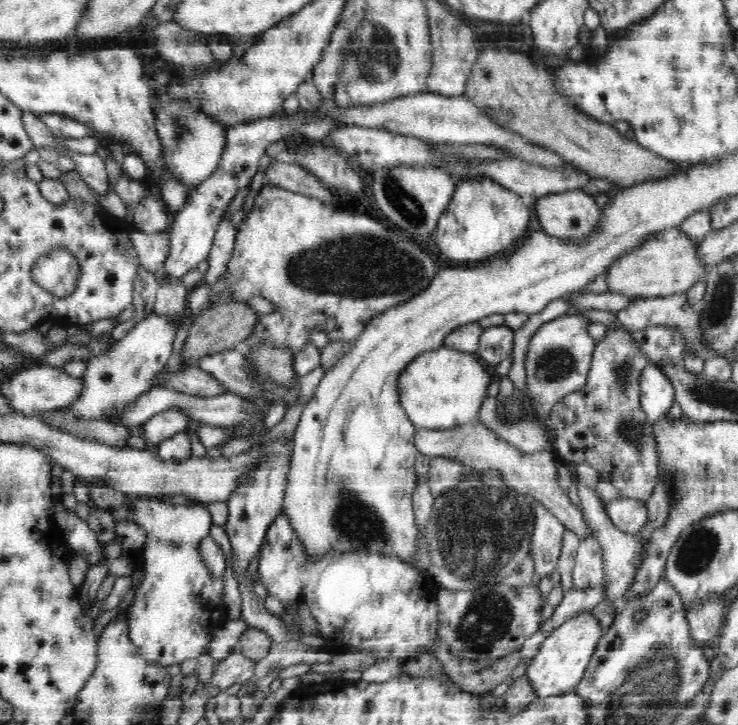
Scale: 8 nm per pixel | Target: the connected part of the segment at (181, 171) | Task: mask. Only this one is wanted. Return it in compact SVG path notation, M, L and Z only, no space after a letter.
M188 99L186 102L164 100L158 104L155 129L164 147L164 161L168 163L168 169L175 174L175 178L186 184L198 185L216 172L226 142L222 136L222 122L218 122L212 115L198 112Z

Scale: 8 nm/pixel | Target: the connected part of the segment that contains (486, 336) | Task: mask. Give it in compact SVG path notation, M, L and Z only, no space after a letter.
M508 325L486 327L479 338L476 356L496 366L512 354L514 330Z

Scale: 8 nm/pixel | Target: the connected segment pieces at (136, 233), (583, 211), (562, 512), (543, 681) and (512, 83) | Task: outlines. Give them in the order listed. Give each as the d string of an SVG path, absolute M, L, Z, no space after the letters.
M130 221L124 226L130 230L130 239L138 253L139 266L155 274L162 268L170 254L171 229L146 234L138 230Z
M580 189L565 193L552 193L552 196L544 195L537 200L535 205L540 224L544 228L543 231L550 236L566 239L584 239L590 235L597 227L599 215L603 210L598 206L593 195L588 195Z
M475 420L472 424L458 426L454 429L430 430L417 429L414 445L419 454L432 457L456 459L474 470L499 470L503 481L518 493L527 496L534 503L544 506L556 516L565 527L574 531L580 540L593 535L582 512L578 511L573 495L566 494L558 484L558 462L551 451L522 453L510 442L505 442L496 432Z
M590 611L578 613L574 618L565 620L558 628L546 634L538 654L532 658L525 672L537 698L573 692L581 678L584 678L602 635L601 623L590 614Z
M484 50L480 52L466 83L467 98L494 121L499 128L508 129L529 142L550 149L564 161L594 179L604 179L617 188L632 187L672 176L685 169L682 164L669 164L660 156L642 148L638 141L628 140L613 125L602 124L576 107L572 99L557 90L554 78L540 62L524 54Z

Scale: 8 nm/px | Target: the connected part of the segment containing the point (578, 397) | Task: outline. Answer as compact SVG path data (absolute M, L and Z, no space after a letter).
M606 327L606 330L602 339L595 340L589 381L582 390L557 402L543 428L548 430L552 450L564 460L570 460L570 464L586 462L599 472L599 480L614 482L622 496L646 505L660 476L652 423L641 406L639 375L648 364L656 364L637 352L631 342L633 332L628 327Z

